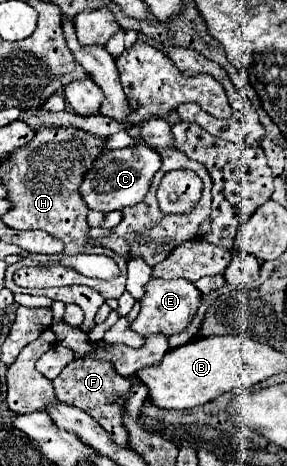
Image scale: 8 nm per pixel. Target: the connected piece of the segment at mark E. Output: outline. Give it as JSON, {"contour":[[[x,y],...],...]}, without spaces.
{"contour":[[[151,277],[145,287],[145,295],[141,299],[141,311],[139,311],[137,319],[131,323],[131,327],[143,337],[149,333],[165,333],[165,335],[179,333],[191,323],[191,319],[199,307],[199,299],[201,299],[201,293],[197,291],[195,283],[191,283],[189,279]]]}

